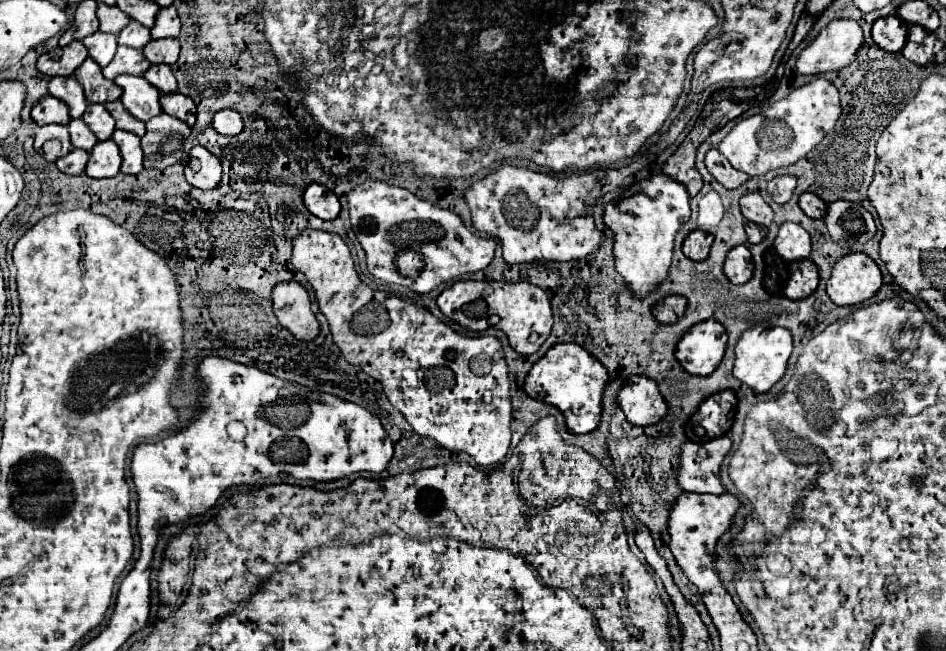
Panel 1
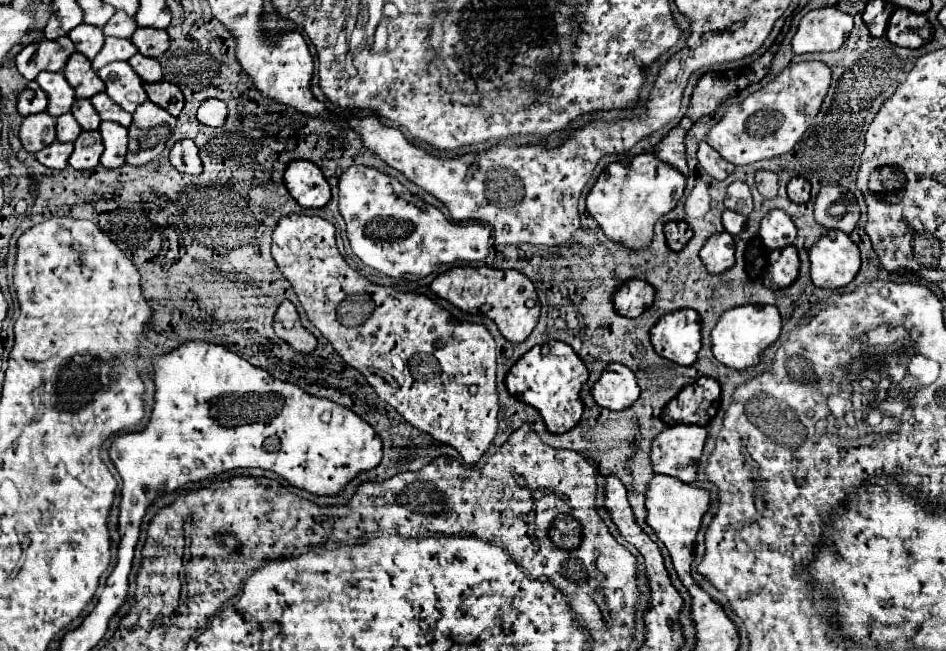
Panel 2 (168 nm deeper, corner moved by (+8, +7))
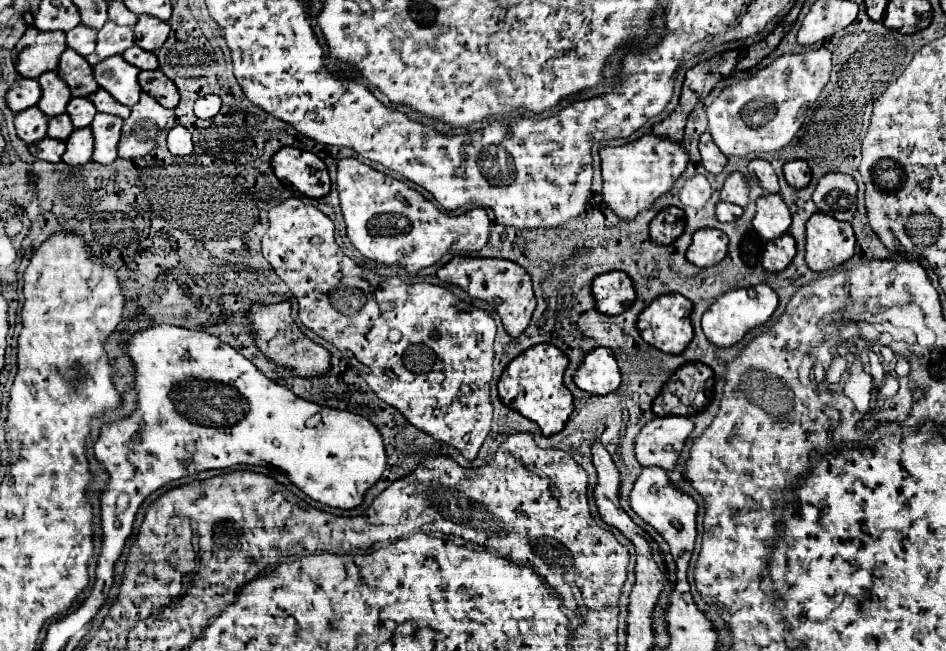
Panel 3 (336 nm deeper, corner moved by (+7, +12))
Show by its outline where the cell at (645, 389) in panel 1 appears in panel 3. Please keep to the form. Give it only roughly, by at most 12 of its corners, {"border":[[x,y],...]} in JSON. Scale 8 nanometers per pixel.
{"border":[[608,348],[590,350],[574,384],[590,394],[616,392],[620,368]]}

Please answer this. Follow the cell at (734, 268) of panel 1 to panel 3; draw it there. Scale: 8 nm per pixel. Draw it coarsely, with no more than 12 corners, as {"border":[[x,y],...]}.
{"border":[[714,228],[694,232],[686,250],[694,266],[718,264],[728,238]]}

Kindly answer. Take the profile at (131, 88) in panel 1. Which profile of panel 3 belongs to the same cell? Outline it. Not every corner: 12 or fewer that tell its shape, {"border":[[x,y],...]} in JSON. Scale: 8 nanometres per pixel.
{"border":[[122,56],[94,66],[100,88],[120,104],[140,96],[138,68]]}

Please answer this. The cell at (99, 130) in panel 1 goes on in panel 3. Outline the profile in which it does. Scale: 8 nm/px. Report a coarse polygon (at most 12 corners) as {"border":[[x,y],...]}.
{"border":[[70,98],[74,128],[92,124],[96,108],[86,98]]}

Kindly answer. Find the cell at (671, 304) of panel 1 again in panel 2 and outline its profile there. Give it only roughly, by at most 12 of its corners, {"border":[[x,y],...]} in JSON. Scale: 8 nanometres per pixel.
{"border":[[633,279],[615,293],[615,309],[629,319],[655,303],[655,287]]}

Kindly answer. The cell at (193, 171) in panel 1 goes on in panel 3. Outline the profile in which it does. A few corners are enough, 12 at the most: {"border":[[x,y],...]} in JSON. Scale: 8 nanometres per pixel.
{"border":[[184,126],[168,132],[168,150],[176,156],[194,152],[190,132]]}

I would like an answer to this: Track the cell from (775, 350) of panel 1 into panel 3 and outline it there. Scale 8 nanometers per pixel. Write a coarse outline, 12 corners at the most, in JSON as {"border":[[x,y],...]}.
{"border":[[768,284],[728,290],[704,312],[720,348],[764,324],[778,306]]}

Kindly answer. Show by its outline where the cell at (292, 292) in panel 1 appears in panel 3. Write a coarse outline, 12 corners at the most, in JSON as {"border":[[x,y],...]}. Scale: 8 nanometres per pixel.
{"border":[[288,302],[252,304],[256,346],[294,376],[326,374],[330,352],[308,340]]}

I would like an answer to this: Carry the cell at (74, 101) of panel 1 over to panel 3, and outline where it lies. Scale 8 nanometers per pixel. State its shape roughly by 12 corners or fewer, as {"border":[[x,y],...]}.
{"border":[[58,72],[38,78],[38,108],[48,116],[66,112],[68,86]]}

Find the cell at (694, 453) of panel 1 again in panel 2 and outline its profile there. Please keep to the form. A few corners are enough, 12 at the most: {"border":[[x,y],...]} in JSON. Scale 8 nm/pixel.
{"border":[[699,425],[667,427],[651,445],[653,471],[697,479],[707,441]]}

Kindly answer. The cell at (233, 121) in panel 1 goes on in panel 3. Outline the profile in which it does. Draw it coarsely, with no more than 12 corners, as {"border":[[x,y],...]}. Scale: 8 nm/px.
{"border":[[218,96],[198,98],[194,114],[212,118],[220,110]]}

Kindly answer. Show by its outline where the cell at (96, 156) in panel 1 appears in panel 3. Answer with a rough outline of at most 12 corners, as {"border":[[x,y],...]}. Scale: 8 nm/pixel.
{"border":[[78,128],[66,140],[62,162],[92,160],[92,130]]}

